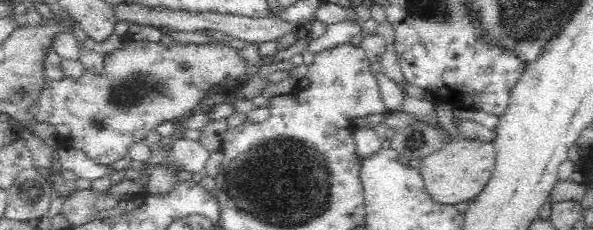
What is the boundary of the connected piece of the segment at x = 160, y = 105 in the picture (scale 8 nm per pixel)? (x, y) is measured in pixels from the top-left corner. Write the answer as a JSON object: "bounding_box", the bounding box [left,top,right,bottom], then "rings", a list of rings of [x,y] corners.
{"bounding_box":[34,41,250,165],"rings":[[[134,41],[125,49],[115,50],[104,55],[105,71],[101,75],[84,72],[81,79],[73,81],[67,77],[62,80],[47,80],[42,96],[34,107],[36,121],[54,125],[61,137],[67,137],[69,147],[82,149],[89,160],[97,165],[112,165],[127,159],[129,147],[135,141],[143,141],[145,135],[161,121],[176,121],[189,116],[194,108],[207,98],[209,90],[223,77],[237,77],[245,74],[250,62],[242,56],[240,50],[233,49],[223,42],[205,43],[205,45],[175,45],[166,49],[158,43]]]}

